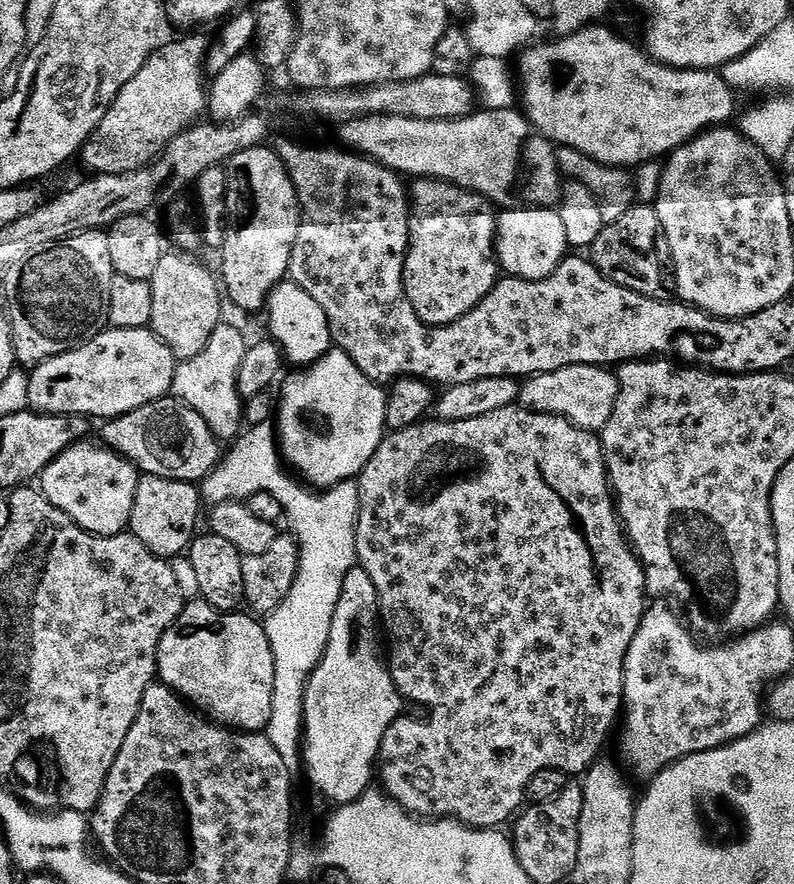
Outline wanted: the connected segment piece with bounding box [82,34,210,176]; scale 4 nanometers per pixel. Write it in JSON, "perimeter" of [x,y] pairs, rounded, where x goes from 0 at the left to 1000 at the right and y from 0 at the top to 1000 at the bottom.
{"perimeter":[[[232,38],[228,45],[213,44],[203,50],[184,75],[154,97],[149,111],[136,121],[134,133],[128,133],[120,152],[106,162],[103,181],[106,176],[112,196],[132,199],[184,190],[223,152],[233,149],[258,130],[262,100],[257,67],[262,64],[264,45],[247,40],[252,38]]]}

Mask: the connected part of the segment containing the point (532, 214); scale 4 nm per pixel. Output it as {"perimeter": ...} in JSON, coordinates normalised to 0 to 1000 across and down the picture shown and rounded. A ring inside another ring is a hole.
{"perimeter":[[[645,233],[628,241],[625,251],[625,292],[641,313],[652,317],[685,317],[717,284],[713,260],[699,234],[668,235]]]}

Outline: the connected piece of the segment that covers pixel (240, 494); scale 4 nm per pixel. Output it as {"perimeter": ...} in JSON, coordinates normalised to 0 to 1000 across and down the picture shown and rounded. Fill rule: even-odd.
{"perimeter":[[[341,479],[309,483],[288,507],[292,508],[281,512],[272,531],[251,549],[256,569],[271,572],[287,566],[302,568],[326,557],[341,559],[355,568],[360,593],[368,596],[366,605],[378,617],[375,654],[370,654],[370,663],[365,663],[365,672],[360,672],[355,686],[336,693],[331,702],[345,735],[345,794],[335,831],[345,848],[355,853],[360,867],[373,871],[380,864],[383,778],[411,740],[431,658],[451,638],[448,587],[453,580],[453,550],[448,543],[437,543],[419,552],[394,554],[379,545],[360,528],[350,506],[349,485]]]}

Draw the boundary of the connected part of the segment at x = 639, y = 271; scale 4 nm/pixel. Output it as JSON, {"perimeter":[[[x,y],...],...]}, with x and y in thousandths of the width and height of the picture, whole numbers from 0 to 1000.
{"perimeter":[[[802,230],[800,235],[788,238],[783,247],[772,253],[762,253],[758,265],[748,269],[743,282],[743,293],[748,302],[768,319],[788,324],[810,335],[830,336],[836,321],[836,308],[831,304],[831,290],[826,286],[826,275],[834,271],[831,252],[825,234],[820,231]]]}

